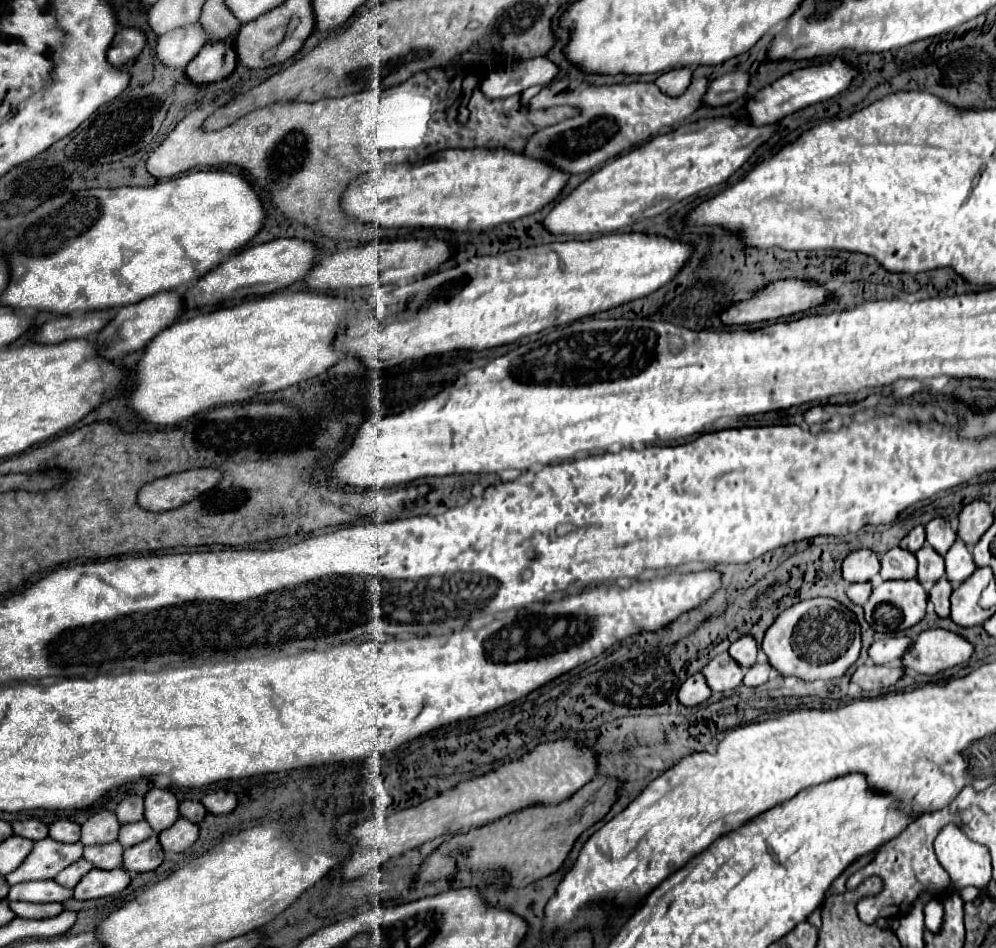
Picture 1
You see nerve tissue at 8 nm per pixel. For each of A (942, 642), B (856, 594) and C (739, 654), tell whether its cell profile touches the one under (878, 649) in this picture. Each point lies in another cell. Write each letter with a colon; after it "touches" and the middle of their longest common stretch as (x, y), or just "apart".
A: touches (905, 652)
B: apart
C: apart

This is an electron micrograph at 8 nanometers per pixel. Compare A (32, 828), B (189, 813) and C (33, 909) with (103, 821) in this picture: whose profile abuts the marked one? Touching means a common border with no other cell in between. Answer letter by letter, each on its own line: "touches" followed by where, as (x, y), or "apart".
A: apart
B: apart
C: apart

